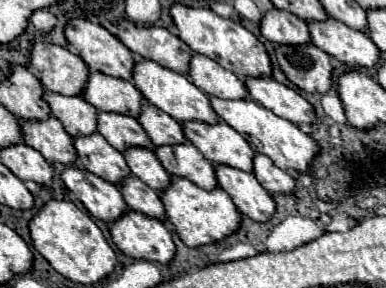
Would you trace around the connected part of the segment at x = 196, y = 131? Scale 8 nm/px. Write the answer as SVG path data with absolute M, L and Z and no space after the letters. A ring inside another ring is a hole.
M184 122L182 128L184 128L186 138L212 164L226 164L244 172L252 172L254 150L226 122L218 122L214 126L204 124L204 122Z

